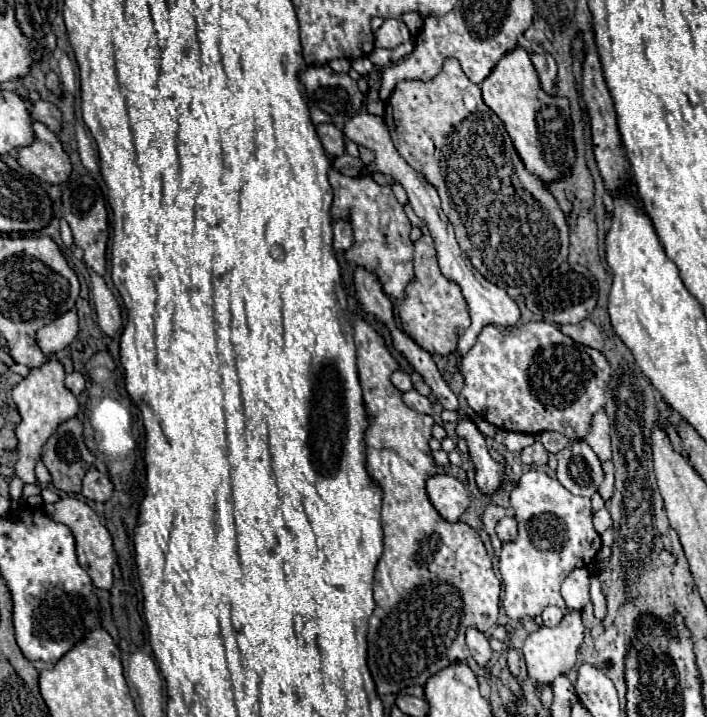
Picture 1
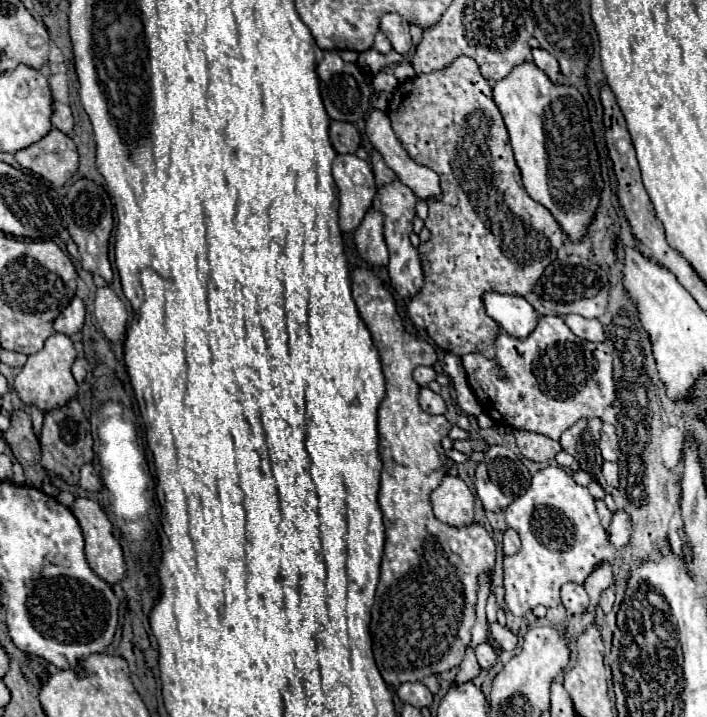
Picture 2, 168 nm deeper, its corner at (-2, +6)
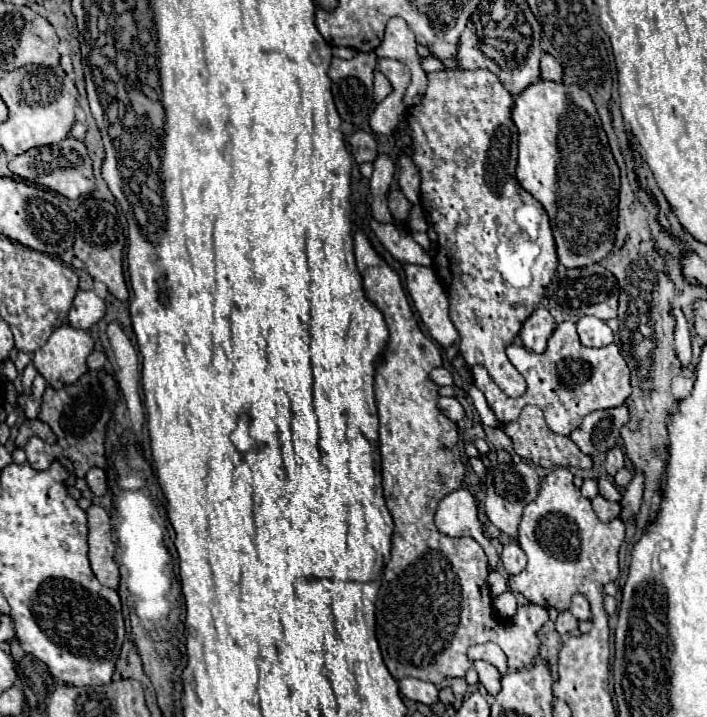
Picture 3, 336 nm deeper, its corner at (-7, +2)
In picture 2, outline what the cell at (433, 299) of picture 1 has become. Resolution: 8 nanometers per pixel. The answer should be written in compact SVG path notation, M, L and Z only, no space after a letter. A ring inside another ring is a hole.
M461 56L449 68L405 80L393 92L387 110L393 130L407 154L417 164L437 172L441 184L441 198L427 198L429 218L425 226L429 228L431 238L429 242L423 242L419 246L425 286L411 300L409 316L415 326L427 330L437 346L457 356L465 356L467 352L481 352L483 356L493 360L495 338L501 328L483 310L483 294L499 292L525 296L527 292L531 292L547 264L557 258L557 250L563 244L563 232L561 228L557 228L551 212L531 200L517 180L521 178L521 174L513 158L503 116L493 102L489 82L481 76L479 66L473 58ZM535 234L545 236L547 244L537 244Z

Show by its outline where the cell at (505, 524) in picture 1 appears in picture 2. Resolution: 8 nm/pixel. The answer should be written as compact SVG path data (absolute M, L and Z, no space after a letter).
M511 528L505 530L505 534L503 534L503 554L511 556L511 554L519 552L519 548L521 548L521 540L519 540L517 532L513 532Z

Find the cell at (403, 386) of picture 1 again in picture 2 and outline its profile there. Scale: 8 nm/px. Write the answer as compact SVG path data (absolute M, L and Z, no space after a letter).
M419 366L419 368L413 372L413 378L417 380L419 386L427 386L431 380L435 380L435 370L429 368L429 366Z

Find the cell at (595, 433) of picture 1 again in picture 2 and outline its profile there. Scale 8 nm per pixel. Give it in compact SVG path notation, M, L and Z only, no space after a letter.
M603 424L599 448L601 448L603 460L611 460L611 462L617 462L617 454L619 454L619 444L617 444L617 436L615 436L615 428L613 428L611 424Z

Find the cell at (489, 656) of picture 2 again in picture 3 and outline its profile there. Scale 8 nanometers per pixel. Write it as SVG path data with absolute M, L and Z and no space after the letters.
M476 660L474 668L476 668L478 676L480 676L480 684L486 686L490 696L496 696L500 692L500 672L498 672L498 668L484 662L484 660Z

